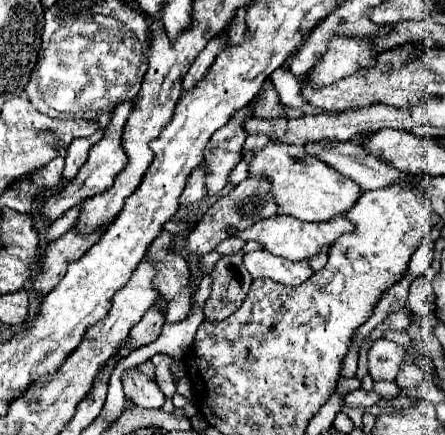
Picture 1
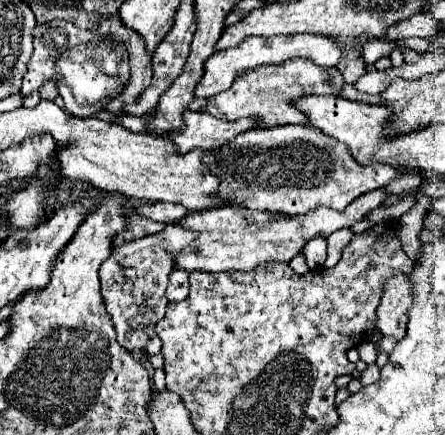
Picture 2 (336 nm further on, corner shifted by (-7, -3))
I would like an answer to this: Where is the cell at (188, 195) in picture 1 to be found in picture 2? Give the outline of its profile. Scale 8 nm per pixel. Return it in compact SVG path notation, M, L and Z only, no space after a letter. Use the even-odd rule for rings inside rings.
M167 201L141 205L137 211L139 211L139 215L149 217L153 221L161 221L161 223L177 223L179 219L183 219L189 213L183 205L179 205L179 203L167 203Z

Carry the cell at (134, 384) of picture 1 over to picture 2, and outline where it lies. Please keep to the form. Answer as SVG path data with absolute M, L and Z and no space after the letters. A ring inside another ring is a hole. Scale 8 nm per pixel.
M167 225L165 231L149 235L121 247L113 247L111 257L101 265L101 295L105 299L107 313L117 331L117 341L131 353L143 353L149 339L155 335L155 325L165 317L167 297L165 289L169 285L169 273L175 267L175 257L187 247L199 233L185 229L183 225Z

